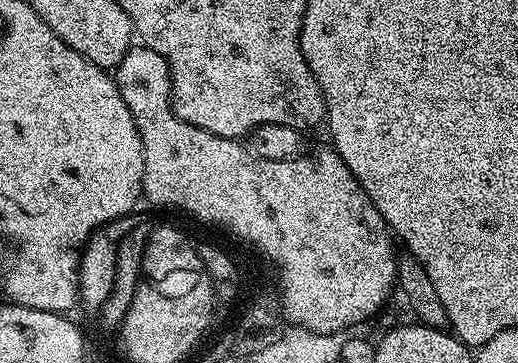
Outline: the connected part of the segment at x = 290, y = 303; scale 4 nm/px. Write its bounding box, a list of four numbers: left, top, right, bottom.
[113,43,396,335]

